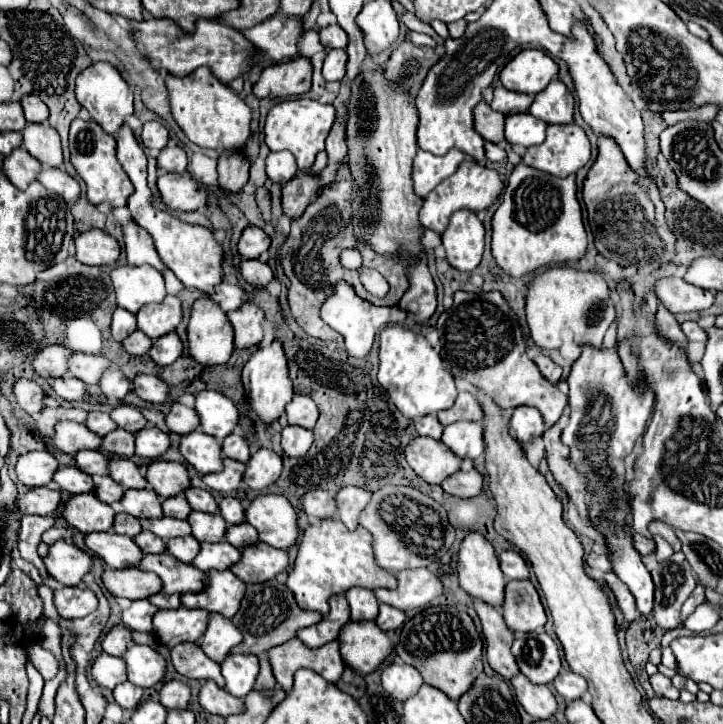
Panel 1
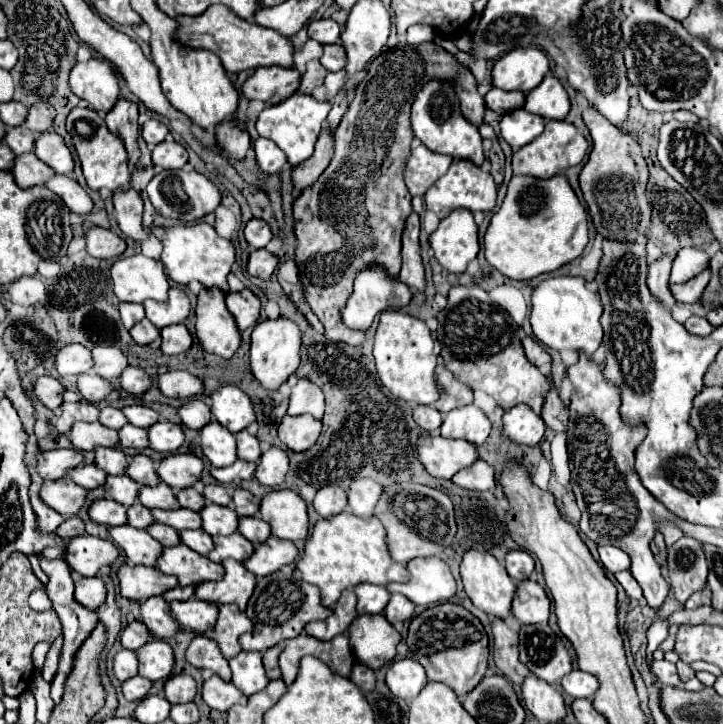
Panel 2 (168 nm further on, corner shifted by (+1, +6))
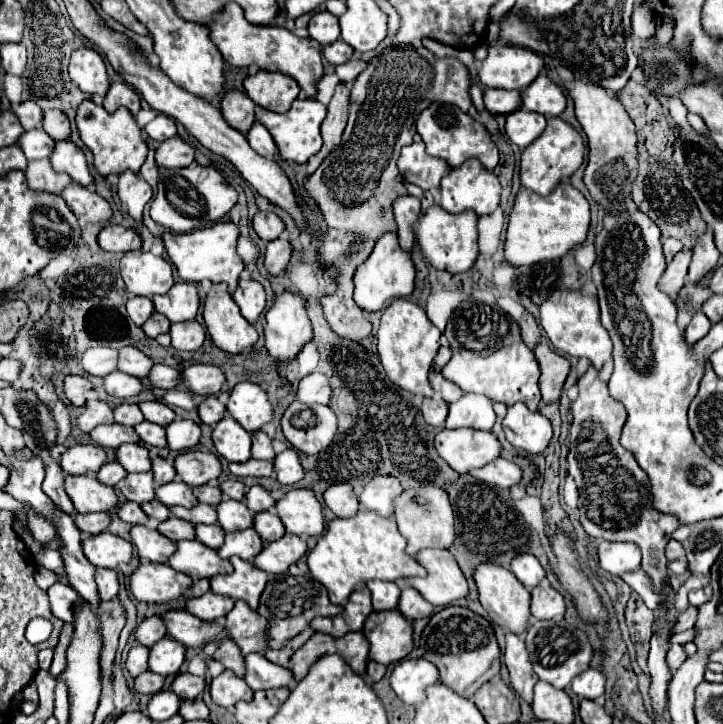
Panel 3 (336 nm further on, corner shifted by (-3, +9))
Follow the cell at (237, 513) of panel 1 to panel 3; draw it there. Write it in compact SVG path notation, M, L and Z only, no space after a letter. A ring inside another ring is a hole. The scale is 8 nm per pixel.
M253 486L245 494L245 504L247 504L247 508L253 514L257 514L257 512L265 512L265 510L273 508L275 506L275 500L273 500L273 496L263 486Z

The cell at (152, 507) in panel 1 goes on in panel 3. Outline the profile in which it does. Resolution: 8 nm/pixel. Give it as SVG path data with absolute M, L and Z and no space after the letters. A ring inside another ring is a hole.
M173 480L169 484L163 484L157 488L157 500L163 502L165 506L185 506L193 508L199 504L199 500L193 496L189 486L183 480Z

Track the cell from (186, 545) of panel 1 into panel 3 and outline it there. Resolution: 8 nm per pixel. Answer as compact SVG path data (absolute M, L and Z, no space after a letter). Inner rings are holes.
M199 524L195 526L195 532L197 532L197 540L203 542L205 546L209 548L221 548L223 540L225 540L225 530L219 526L219 524L213 524L213 526L207 526L207 524Z

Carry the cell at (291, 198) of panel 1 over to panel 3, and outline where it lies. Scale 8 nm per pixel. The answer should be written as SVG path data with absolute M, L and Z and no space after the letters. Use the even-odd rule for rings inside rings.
M339 82L339 86L335 88L335 94L327 106L327 118L323 120L323 126L321 126L323 148L317 154L321 160L339 144L339 138L341 138L345 122L347 122L347 106L349 106L349 86Z

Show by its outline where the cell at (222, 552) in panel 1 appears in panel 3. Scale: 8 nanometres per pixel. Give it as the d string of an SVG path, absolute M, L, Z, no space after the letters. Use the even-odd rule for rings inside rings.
M247 528L239 532L229 532L225 536L225 544L217 552L221 558L239 556L243 560L251 560L261 552L261 548L263 548L263 542L259 534L253 528Z

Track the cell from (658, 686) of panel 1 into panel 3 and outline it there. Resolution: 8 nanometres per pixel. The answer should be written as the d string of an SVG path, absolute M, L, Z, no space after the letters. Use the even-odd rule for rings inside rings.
M671 644L669 652L667 652L667 666L671 670L677 670L685 660L687 660L687 652L685 652L683 644Z

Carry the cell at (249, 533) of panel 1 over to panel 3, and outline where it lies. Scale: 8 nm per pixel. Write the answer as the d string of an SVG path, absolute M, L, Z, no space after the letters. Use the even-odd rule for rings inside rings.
M259 512L259 514L255 514L253 528L257 530L257 534L261 536L263 542L279 540L285 534L285 526L283 526L281 518L275 512Z

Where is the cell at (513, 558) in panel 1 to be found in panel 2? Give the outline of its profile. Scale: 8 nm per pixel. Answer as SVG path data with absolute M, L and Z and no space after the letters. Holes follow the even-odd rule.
M509 551L505 557L505 569L509 573L509 577L519 583L523 579L527 579L531 575L531 571L535 569L535 561L527 551Z

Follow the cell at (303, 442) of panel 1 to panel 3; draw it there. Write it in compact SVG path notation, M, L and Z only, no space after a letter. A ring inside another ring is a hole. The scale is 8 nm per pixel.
M293 400L283 414L281 428L293 448L305 454L319 454L333 442L337 416L329 406Z

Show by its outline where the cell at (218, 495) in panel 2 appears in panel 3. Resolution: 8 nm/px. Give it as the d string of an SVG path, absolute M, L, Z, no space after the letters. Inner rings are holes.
M227 480L227 482L223 482L221 490L223 490L223 494L227 498L233 498L233 500L243 500L245 498L245 486L239 480Z

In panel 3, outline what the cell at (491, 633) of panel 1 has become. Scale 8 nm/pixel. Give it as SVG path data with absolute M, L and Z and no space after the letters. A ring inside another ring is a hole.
M507 632L507 648L505 648L505 666L509 670L509 678L511 678L511 688L515 690L515 694L519 694L525 702L531 704L533 700L533 686L537 684L537 676L531 668L529 662L529 654L525 650L525 642L521 642L521 638L517 634Z

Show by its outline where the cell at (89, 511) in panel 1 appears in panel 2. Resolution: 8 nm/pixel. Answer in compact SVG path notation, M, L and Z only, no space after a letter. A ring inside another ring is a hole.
M97 499L89 505L89 517L95 523L113 527L113 525L125 525L127 523L127 515L125 515L125 507L119 505L117 501L111 499Z

